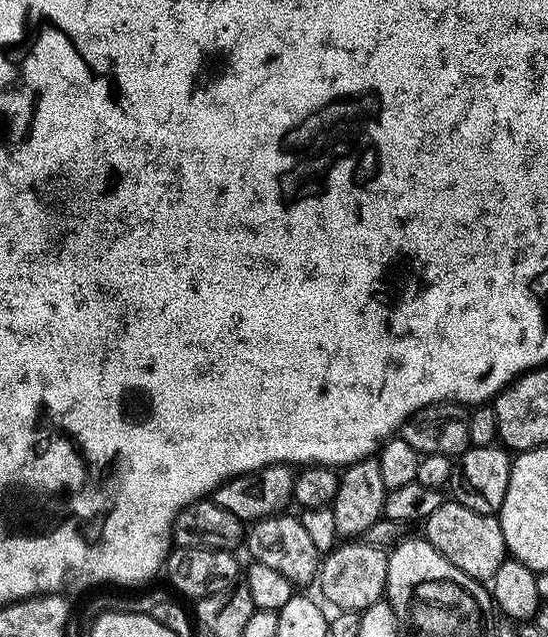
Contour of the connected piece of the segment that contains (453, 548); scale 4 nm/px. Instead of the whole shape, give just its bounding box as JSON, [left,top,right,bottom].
[423,501,507,581]

